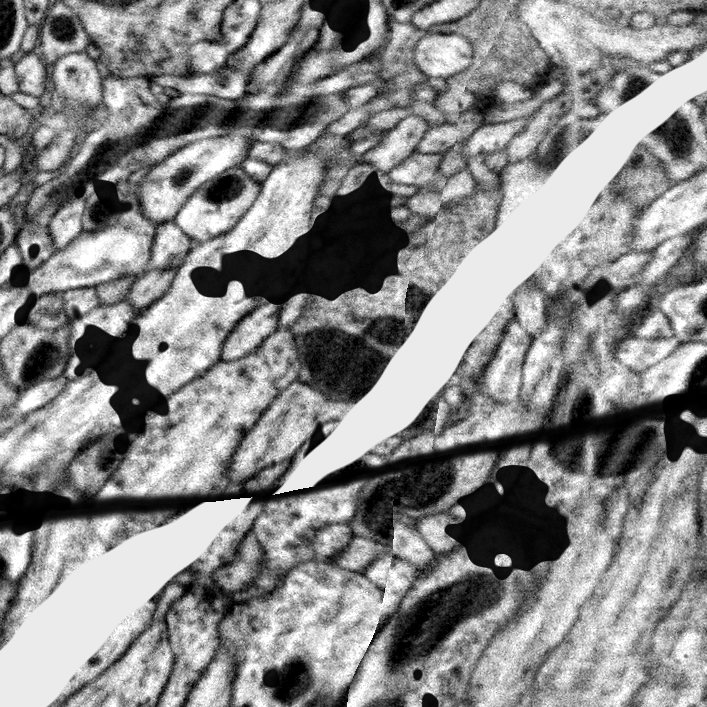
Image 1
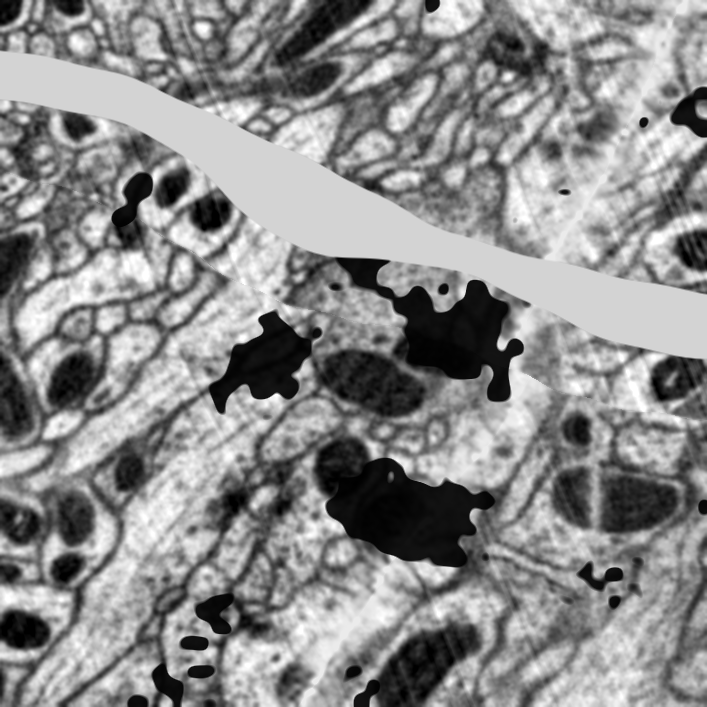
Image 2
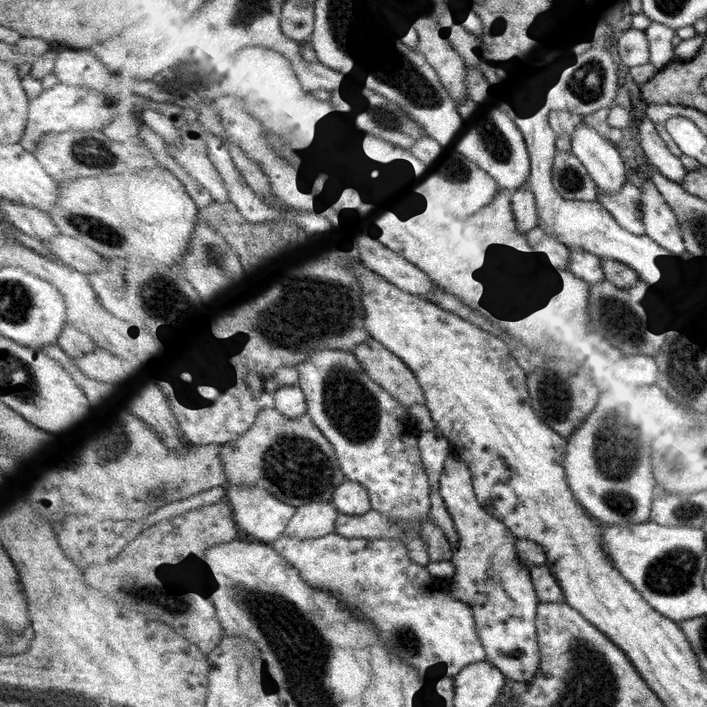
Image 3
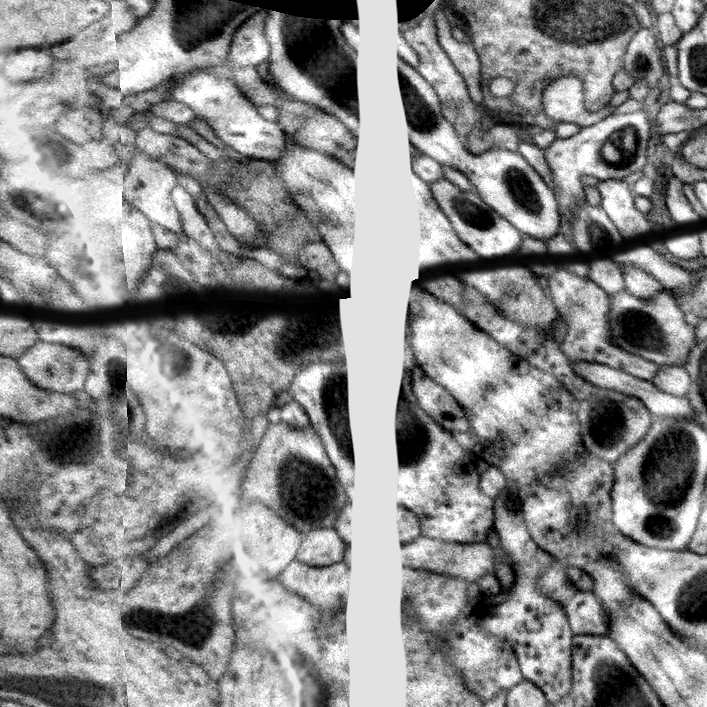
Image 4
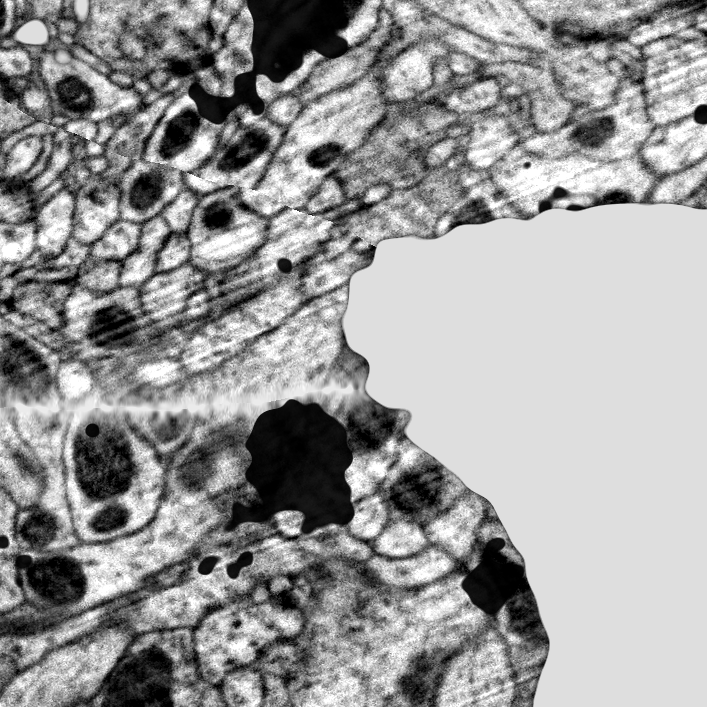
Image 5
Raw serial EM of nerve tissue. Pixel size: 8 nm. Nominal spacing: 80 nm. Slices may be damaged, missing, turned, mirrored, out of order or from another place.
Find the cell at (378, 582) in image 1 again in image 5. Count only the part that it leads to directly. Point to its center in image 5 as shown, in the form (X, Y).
(398, 540)

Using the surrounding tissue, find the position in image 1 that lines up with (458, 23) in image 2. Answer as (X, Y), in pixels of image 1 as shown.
(449, 67)

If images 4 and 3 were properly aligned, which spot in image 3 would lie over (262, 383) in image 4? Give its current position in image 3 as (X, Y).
(257, 365)

